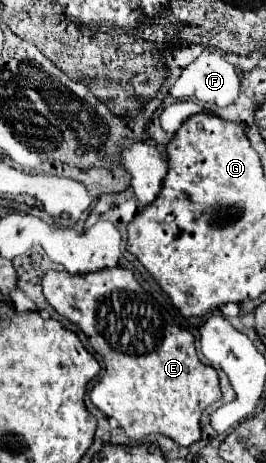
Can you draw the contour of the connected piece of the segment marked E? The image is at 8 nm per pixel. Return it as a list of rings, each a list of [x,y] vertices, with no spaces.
[[[102,269],[98,273],[70,275],[66,271],[48,271],[42,281],[46,301],[66,319],[76,323],[88,337],[92,349],[104,359],[106,371],[102,379],[92,387],[92,403],[108,417],[116,419],[126,435],[134,441],[148,435],[166,435],[180,447],[190,447],[200,439],[202,411],[220,399],[220,383],[216,369],[204,365],[194,349],[194,335],[172,323],[172,317],[152,299],[136,281],[136,277],[124,269]]]

